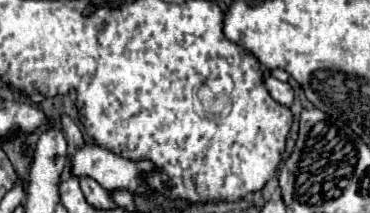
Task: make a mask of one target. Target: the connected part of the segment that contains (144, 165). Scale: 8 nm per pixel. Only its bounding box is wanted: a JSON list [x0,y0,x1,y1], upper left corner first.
[70,144,154,194]

